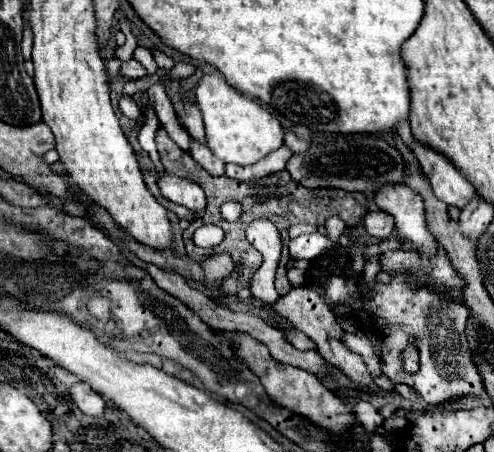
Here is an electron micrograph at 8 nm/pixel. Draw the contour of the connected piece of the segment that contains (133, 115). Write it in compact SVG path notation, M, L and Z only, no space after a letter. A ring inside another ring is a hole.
M122 96L120 98L120 112L126 116L126 118L130 118L130 120L138 120L140 116L142 116L142 110L132 102L132 98L128 98L128 96Z

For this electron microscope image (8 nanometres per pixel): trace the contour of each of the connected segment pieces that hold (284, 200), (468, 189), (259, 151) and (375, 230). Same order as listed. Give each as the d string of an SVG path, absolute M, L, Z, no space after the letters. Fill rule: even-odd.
M158 126L156 130L156 146L158 146L158 154L160 154L160 162L164 166L166 172L174 172L176 176L182 176L182 178L188 178L194 180L204 192L206 192L206 198L208 198L208 206L206 206L206 214L202 216L202 222L204 224L216 224L216 226L222 226L222 218L220 218L220 212L218 212L218 206L226 200L236 200L244 206L244 212L240 216L240 220L236 222L236 230L224 230L226 238L224 242L214 248L216 252L226 252L230 254L234 260L240 258L238 250L246 250L246 260L244 260L244 266L250 268L250 270L258 270L260 264L262 264L262 256L258 250L254 248L244 248L244 230L248 226L250 220L254 218L270 218L276 222L276 226L280 228L280 234L282 234L282 242L284 242L284 252L282 252L282 258L280 258L280 266L278 266L278 272L276 272L276 290L278 294L286 294L292 290L288 278L286 278L286 266L288 266L288 252L286 252L286 246L290 242L290 236L288 236L288 228L296 222L308 222L308 224L324 224L330 216L338 216L346 222L348 228L354 228L362 216L366 214L366 196L364 194L358 194L358 192L342 192L340 188L332 190L332 188L306 188L298 182L292 180L290 174L286 174L284 170L280 172L274 172L262 180L256 180L256 182L236 182L228 176L212 176L208 174L206 170L202 170L192 158L188 152L184 152L182 148L176 146L176 142L172 142L172 138L166 134L164 126Z
M414 142L414 154L422 166L422 172L428 176L436 198L448 206L456 206L460 210L466 208L474 196L474 186L456 172L452 162L440 154L434 154L430 148L424 148L418 142Z
M208 72L200 78L196 92L194 92L196 106L202 112L204 130L206 130L206 146L212 154L226 164L254 164L266 154L278 150L282 146L284 130L280 122L264 110L258 102L242 96L234 90L218 72Z
M370 210L364 218L364 228L372 238L388 240L394 234L394 220L382 210Z

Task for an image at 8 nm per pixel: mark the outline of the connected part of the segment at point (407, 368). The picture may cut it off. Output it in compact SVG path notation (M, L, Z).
M408 344L408 346L404 348L404 352L402 352L402 366L404 366L404 372L406 372L406 374L418 372L420 360L418 360L418 350L416 350L416 346Z

